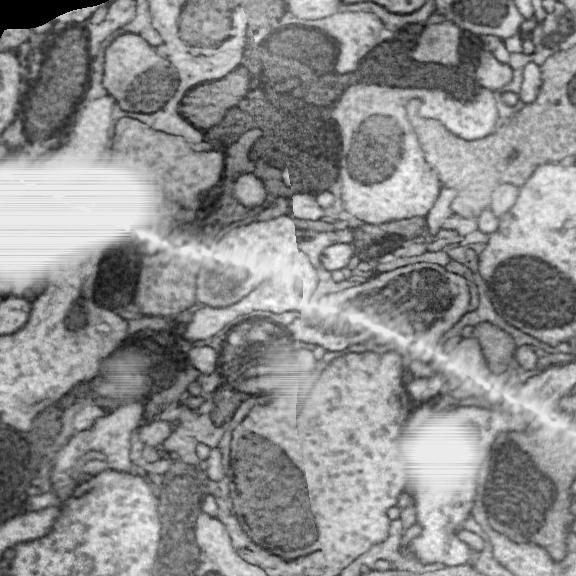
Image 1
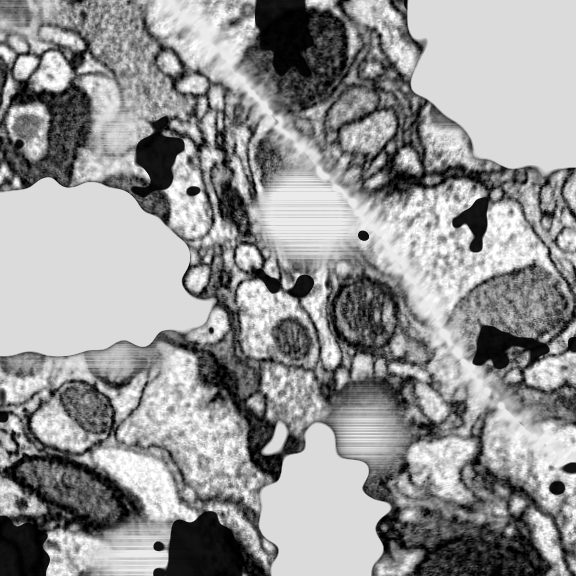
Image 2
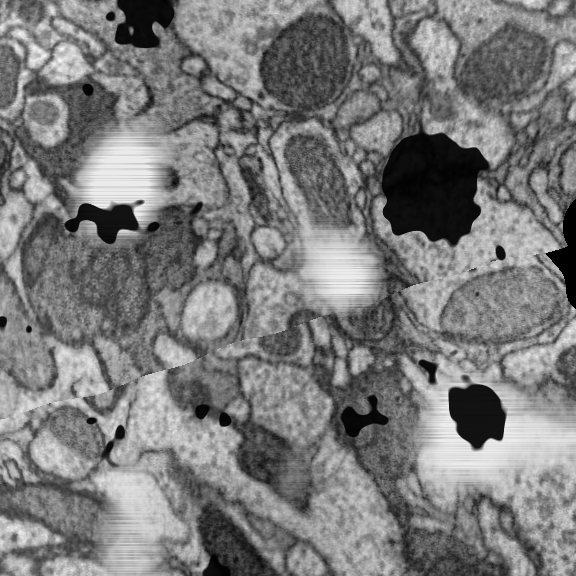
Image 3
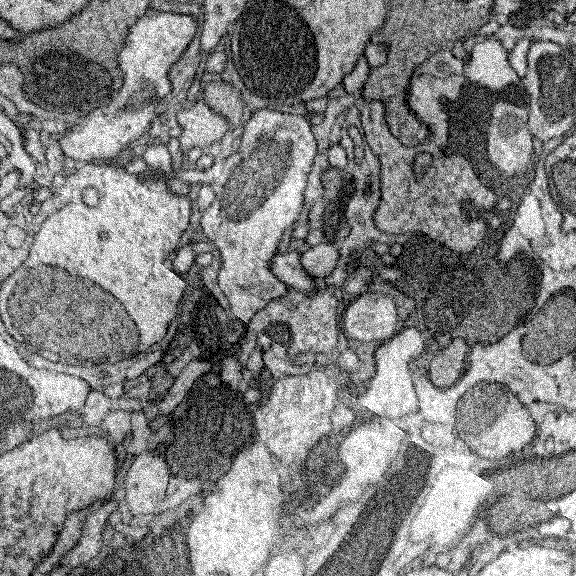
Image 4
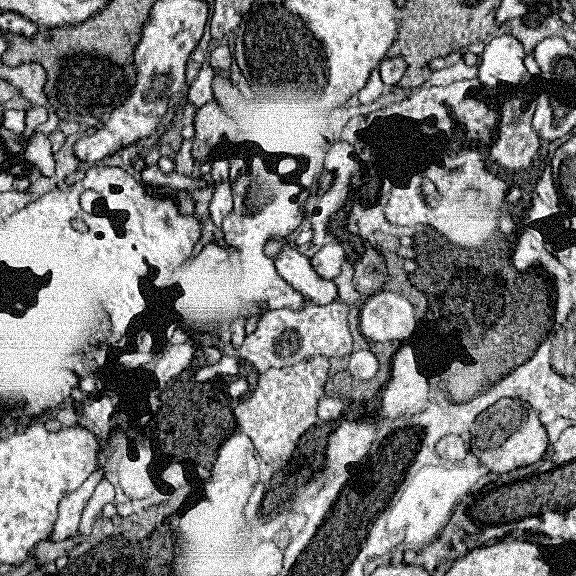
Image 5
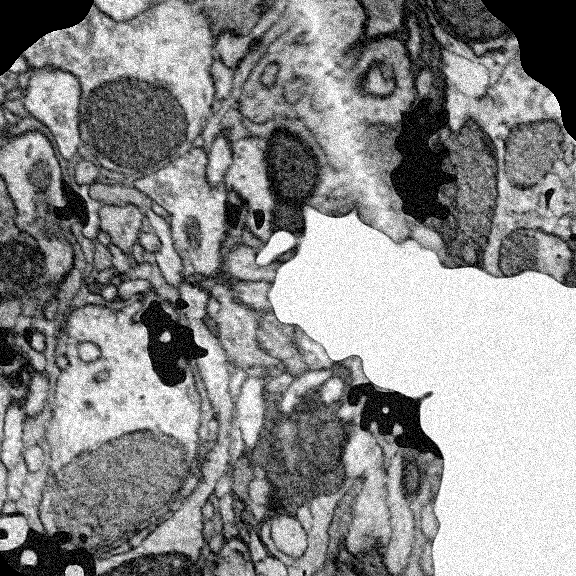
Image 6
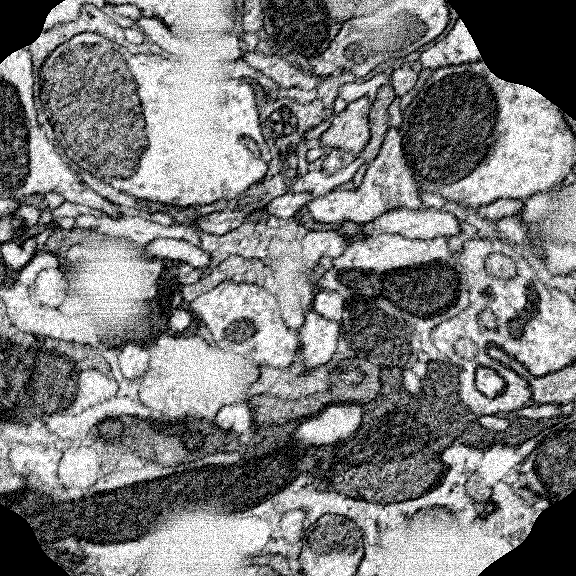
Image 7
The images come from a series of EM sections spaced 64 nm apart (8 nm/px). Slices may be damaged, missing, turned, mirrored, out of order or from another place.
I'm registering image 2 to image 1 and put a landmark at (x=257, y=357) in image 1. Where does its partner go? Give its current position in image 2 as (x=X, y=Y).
(x=364, y=313)

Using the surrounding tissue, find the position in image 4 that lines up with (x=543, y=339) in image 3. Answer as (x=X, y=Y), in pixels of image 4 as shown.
(x=39, y=361)

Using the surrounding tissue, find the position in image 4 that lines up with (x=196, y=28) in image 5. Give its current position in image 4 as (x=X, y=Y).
(x=189, y=37)

